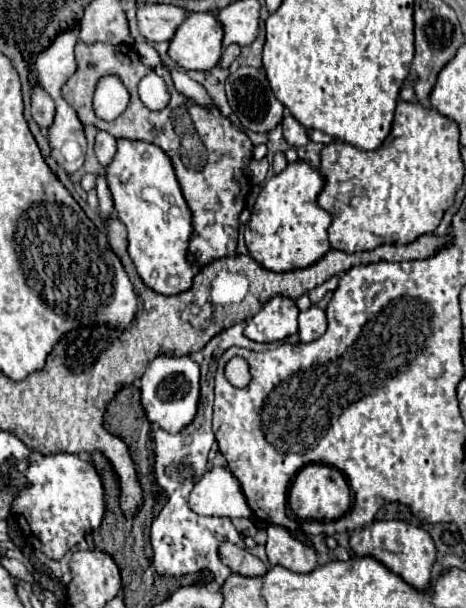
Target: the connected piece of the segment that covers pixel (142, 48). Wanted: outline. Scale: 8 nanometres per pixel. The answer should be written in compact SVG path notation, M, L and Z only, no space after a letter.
M137 42L135 44L135 48L137 48L137 52L139 52L139 56L141 56L141 60L147 64L147 66L157 66L157 64L161 64L161 60L159 60L159 54L147 44L147 42Z

